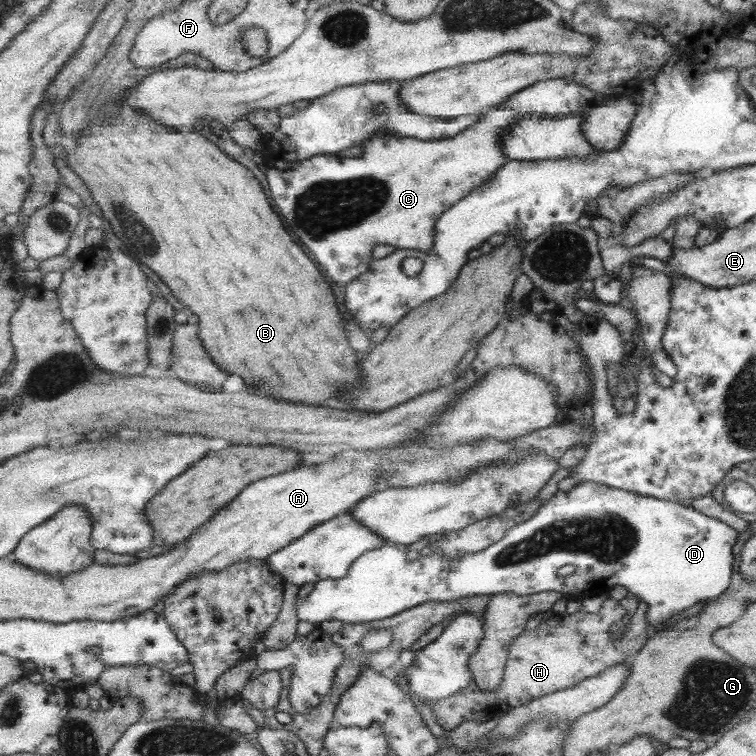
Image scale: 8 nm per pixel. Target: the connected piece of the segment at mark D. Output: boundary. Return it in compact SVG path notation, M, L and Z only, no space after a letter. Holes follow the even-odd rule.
M578 482L568 491L556 491L528 521L510 528L500 541L488 549L464 554L458 560L435 552L409 560L407 550L392 543L364 552L353 562L345 578L318 581L309 596L299 596L297 612L300 620L315 626L333 619L357 624L381 621L431 600L451 602L469 596L506 592L525 596L546 594L549 591L565 594L563 597L567 599L581 600L607 592L619 584L628 595L645 602L645 618L651 626L668 624L673 614L724 593L733 570L731 546L736 538L736 530L690 506L605 486L600 482ZM569 564L575 566L571 576L555 576L555 570Z

